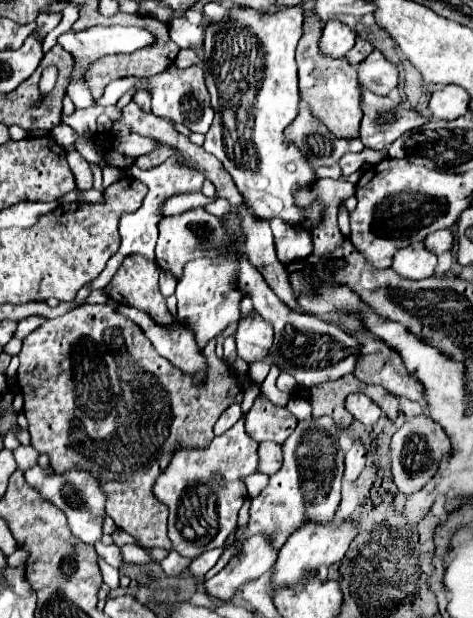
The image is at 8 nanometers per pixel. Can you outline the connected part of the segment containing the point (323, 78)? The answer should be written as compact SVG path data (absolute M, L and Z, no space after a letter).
M309 17L305 21L305 35L297 45L297 65L299 65L299 91L301 99L311 107L313 117L317 117L327 129L345 141L353 141L359 137L359 121L363 119L361 111L361 89L357 81L355 67L347 63L347 59L329 59L319 55L317 43L321 37L319 19Z

